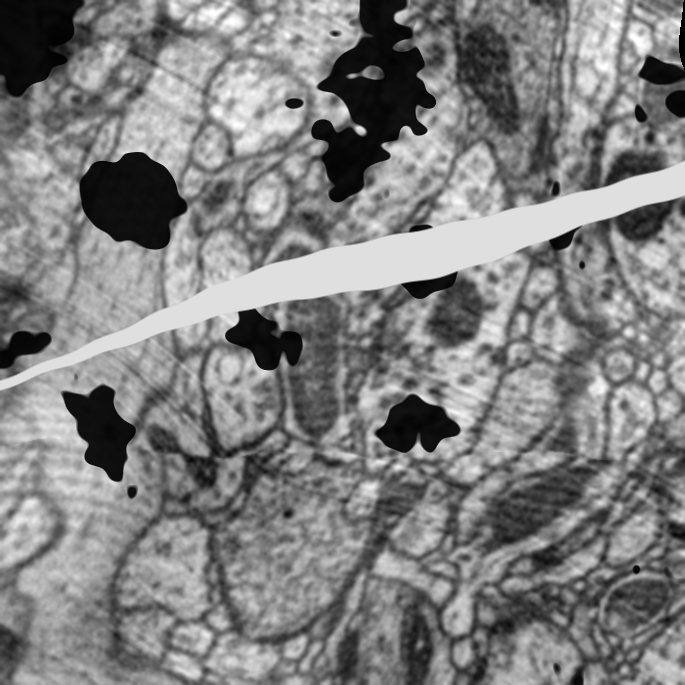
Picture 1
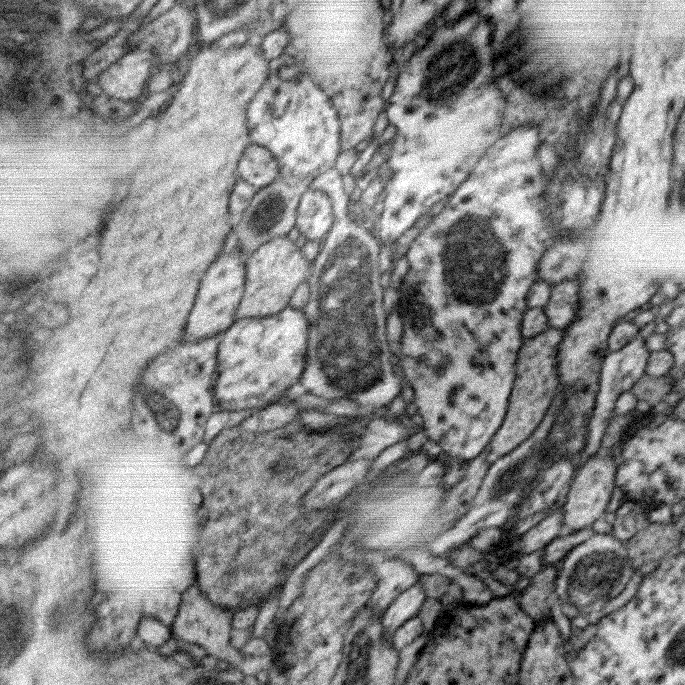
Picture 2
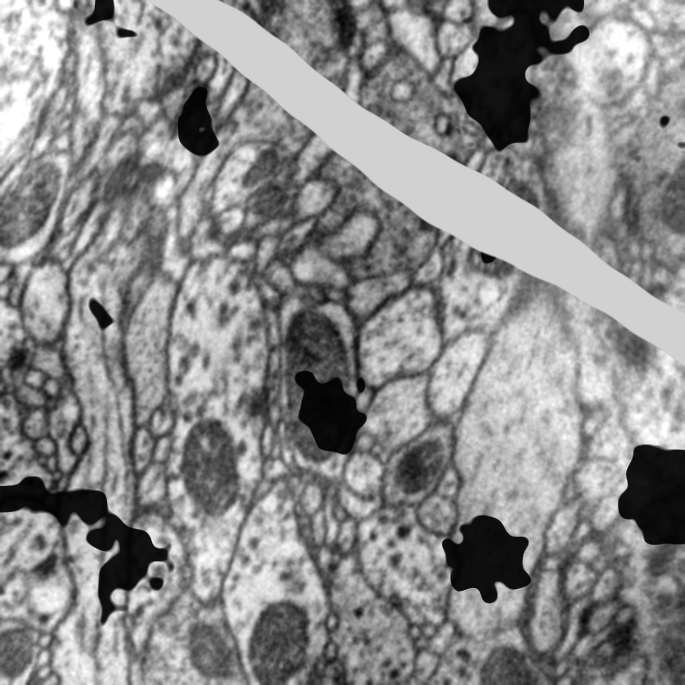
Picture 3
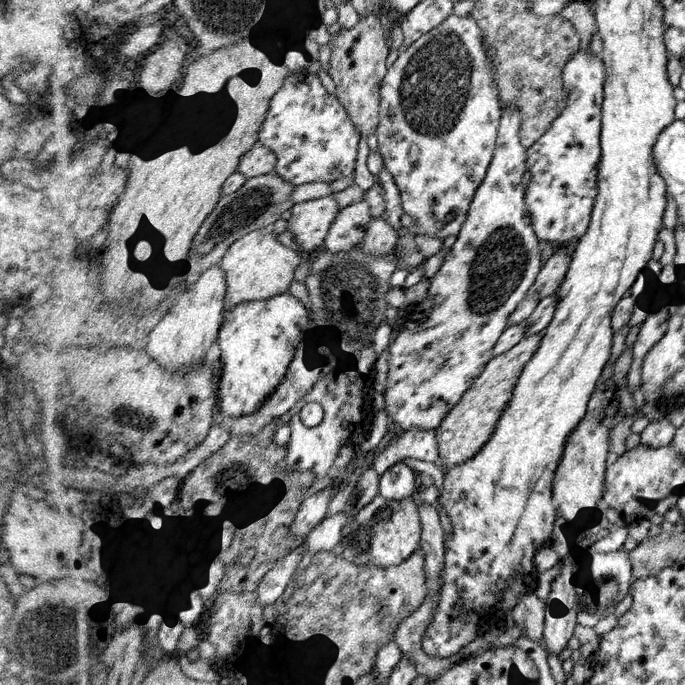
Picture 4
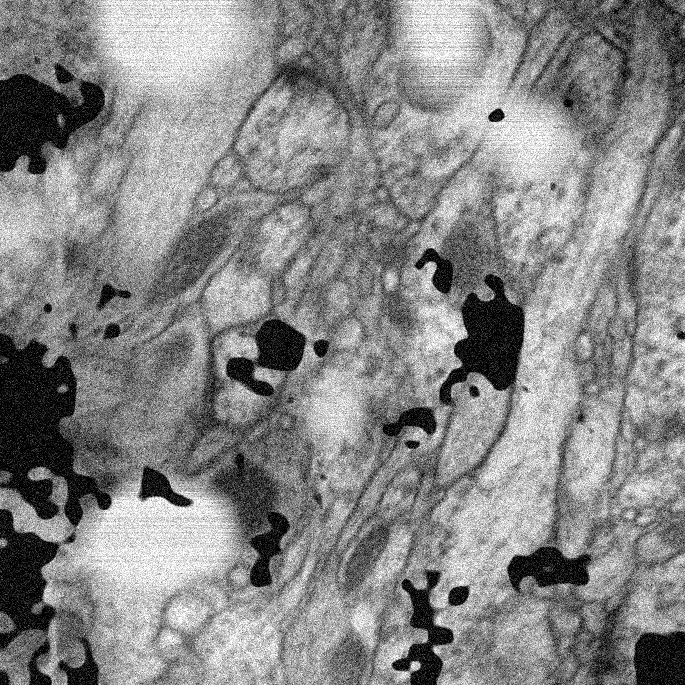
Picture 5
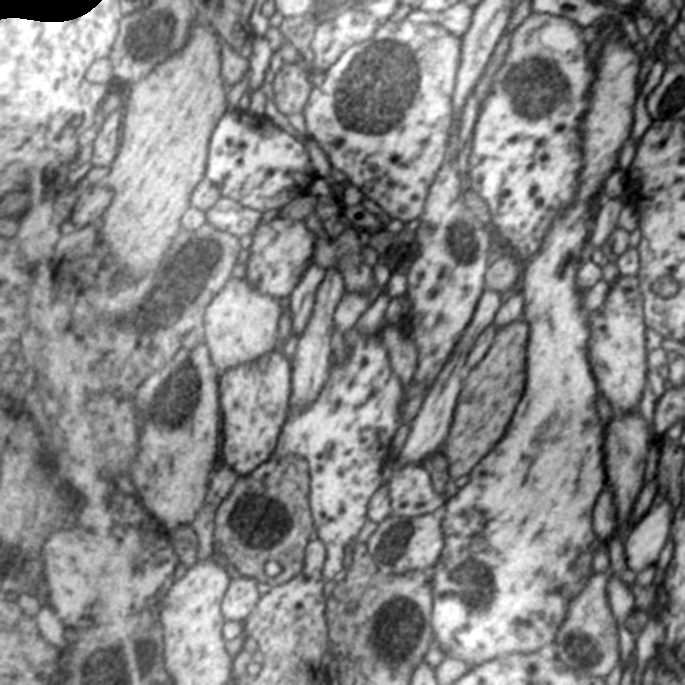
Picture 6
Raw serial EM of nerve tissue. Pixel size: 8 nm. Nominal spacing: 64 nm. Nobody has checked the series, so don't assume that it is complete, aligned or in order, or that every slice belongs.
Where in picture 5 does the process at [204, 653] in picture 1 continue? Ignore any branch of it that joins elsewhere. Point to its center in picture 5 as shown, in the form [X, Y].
[189, 614]

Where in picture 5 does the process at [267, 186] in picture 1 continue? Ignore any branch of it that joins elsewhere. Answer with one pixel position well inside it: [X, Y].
[282, 235]

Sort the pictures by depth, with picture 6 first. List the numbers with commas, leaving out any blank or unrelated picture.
6, 5, 4, 3, 2, 1

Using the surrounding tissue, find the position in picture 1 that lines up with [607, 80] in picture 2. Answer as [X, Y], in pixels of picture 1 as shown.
[539, 105]

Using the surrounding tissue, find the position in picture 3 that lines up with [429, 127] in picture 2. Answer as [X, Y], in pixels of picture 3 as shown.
[279, 589]

